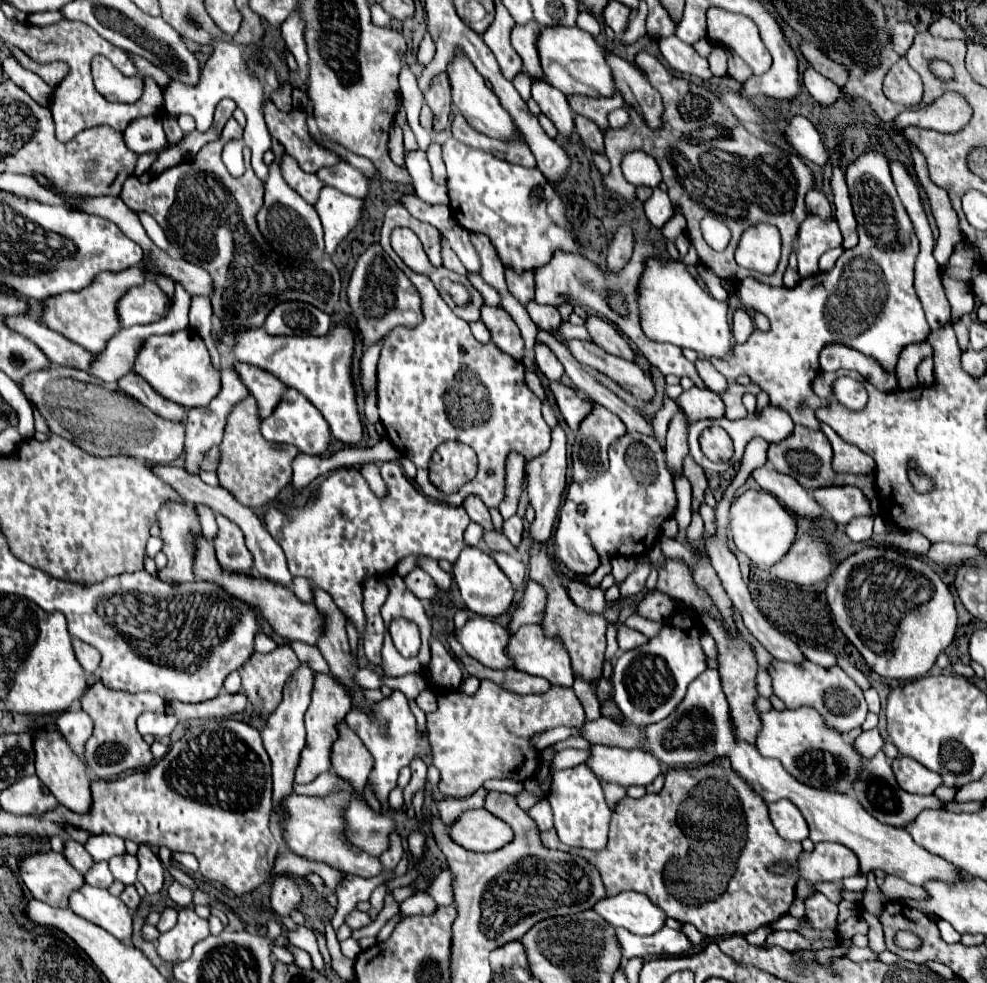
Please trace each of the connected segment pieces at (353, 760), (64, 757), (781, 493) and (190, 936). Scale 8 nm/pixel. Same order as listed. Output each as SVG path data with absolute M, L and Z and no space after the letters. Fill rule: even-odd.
M345 723L339 725L339 739L333 745L331 763L335 773L343 779L349 779L357 791L363 789L369 771L373 769L373 757Z
M39 729L39 733L33 737L33 749L35 749L37 777L47 785L47 789L55 795L55 799L75 813L89 811L91 779L87 777L87 771L81 759L71 751L69 743L65 743L65 737L57 729Z
M763 465L755 469L751 475L763 491L773 493L785 507L789 507L799 517L815 519L821 515L819 503L815 503L815 499L811 499L793 477L775 471L771 465Z
M181 907L179 909L179 919L177 925L159 935L157 939L157 955L165 961L165 963L179 963L189 959L191 949L197 941L205 939L209 935L209 927L207 921L201 919L193 907Z

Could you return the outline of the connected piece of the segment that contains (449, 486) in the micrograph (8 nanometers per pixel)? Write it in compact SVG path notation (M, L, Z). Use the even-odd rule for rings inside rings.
M445 441L429 461L429 481L445 493L457 493L477 473L477 455L463 443Z

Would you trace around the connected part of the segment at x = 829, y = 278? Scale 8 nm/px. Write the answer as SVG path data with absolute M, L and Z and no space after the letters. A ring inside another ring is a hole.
M867 151L847 167L845 177L857 219L857 247L847 249L829 273L803 279L793 289L769 287L755 279L741 281L735 293L741 307L747 313L763 313L771 329L769 333L755 329L747 343L733 347L729 359L713 361L715 369L721 371L727 381L747 375L767 391L775 407L789 413L795 425L813 431L819 431L821 425L813 415L819 397L813 395L811 381L821 373L819 351L827 343L849 345L873 357L885 371L893 371L901 349L909 343L925 341L931 332L913 289L913 265L919 255L919 239L895 191L889 161L883 153Z

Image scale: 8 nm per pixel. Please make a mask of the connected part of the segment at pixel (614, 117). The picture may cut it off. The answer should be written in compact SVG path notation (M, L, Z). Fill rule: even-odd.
M615 109L609 113L609 125L612 128L625 127L627 123L631 123L631 119L629 119L629 113L625 109Z

